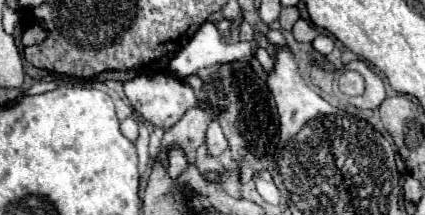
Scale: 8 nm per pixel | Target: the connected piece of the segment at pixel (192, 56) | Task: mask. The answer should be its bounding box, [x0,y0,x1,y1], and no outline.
[168,22,254,78]

